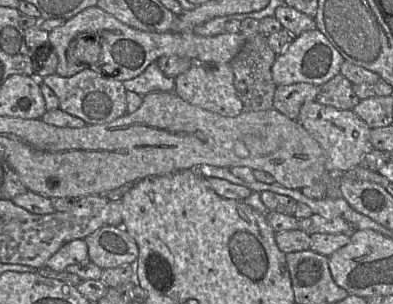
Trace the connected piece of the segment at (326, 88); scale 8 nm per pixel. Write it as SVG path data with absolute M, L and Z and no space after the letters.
M338 73L320 86L315 101L341 110L353 109L360 98L353 92L352 86L353 84L346 77Z

